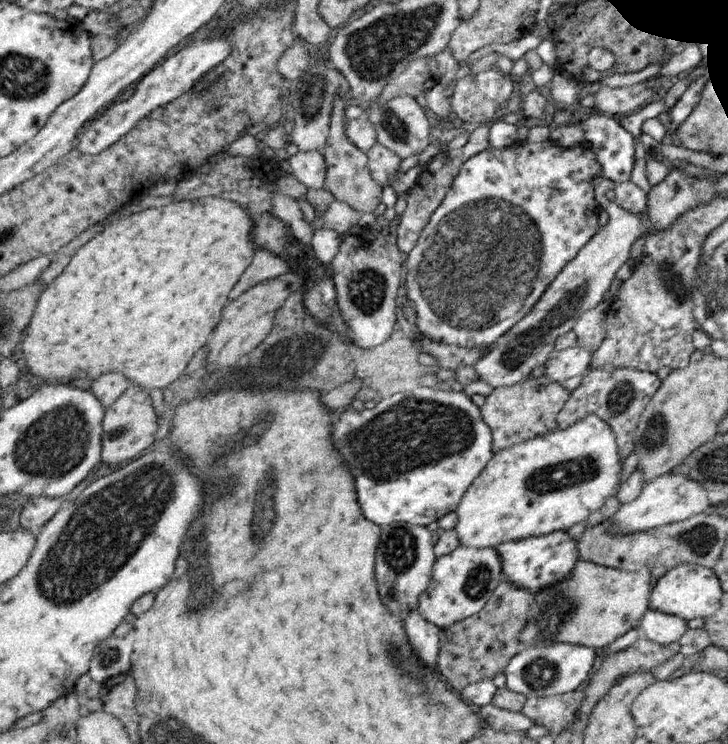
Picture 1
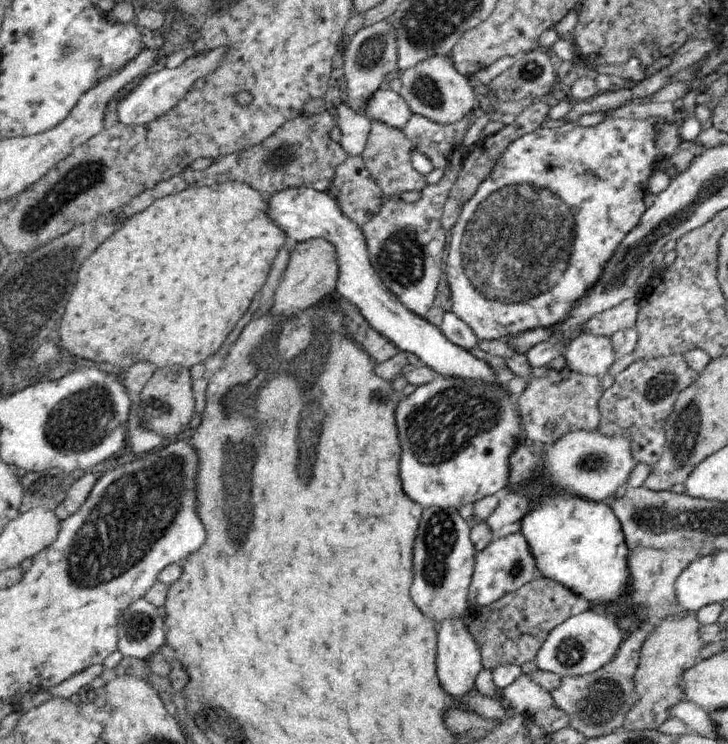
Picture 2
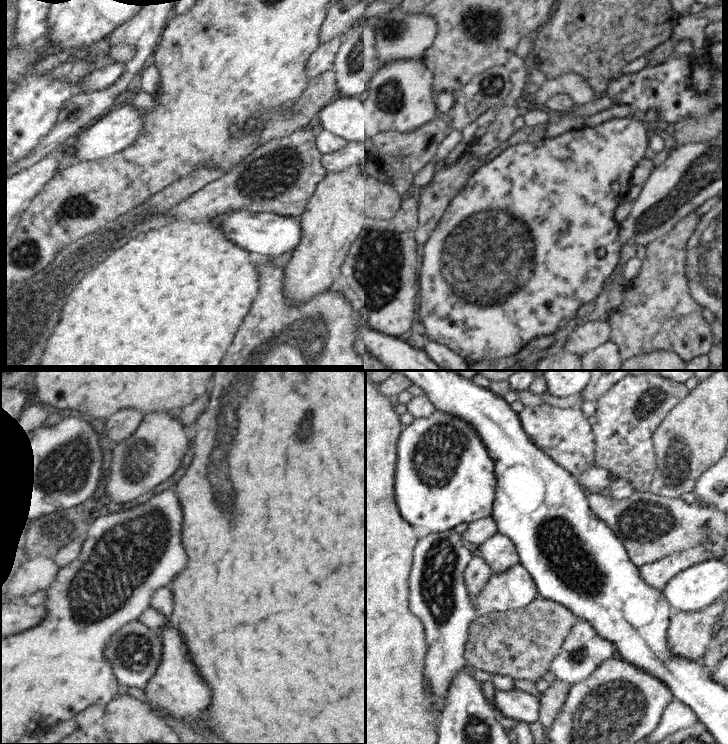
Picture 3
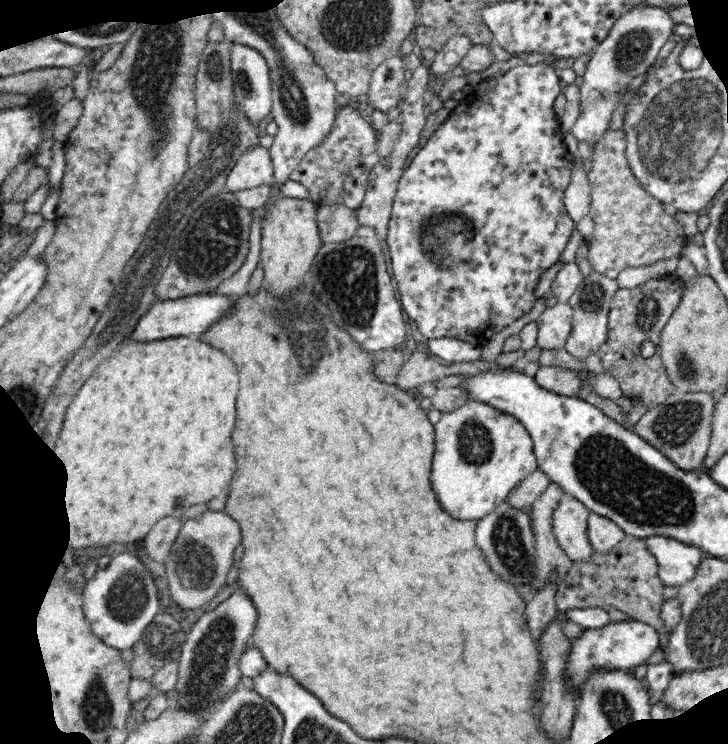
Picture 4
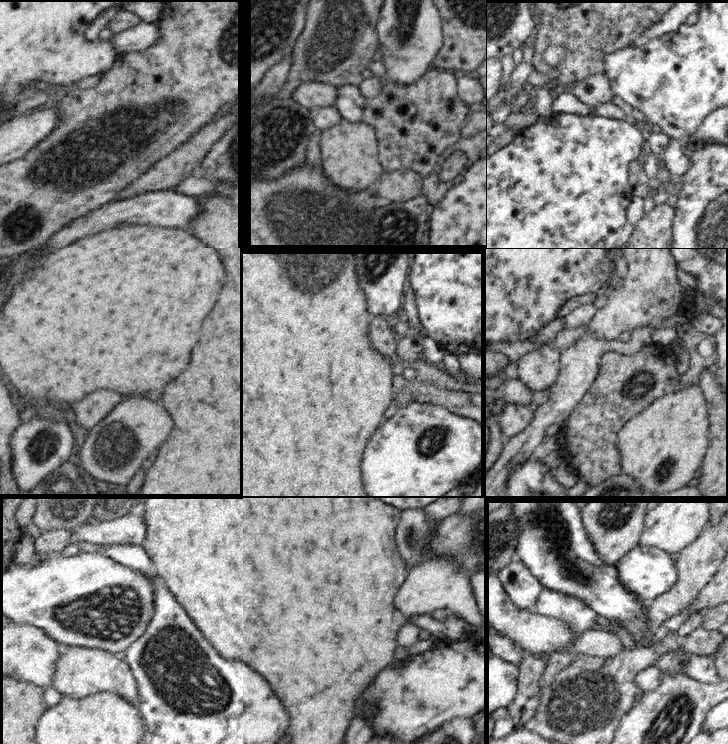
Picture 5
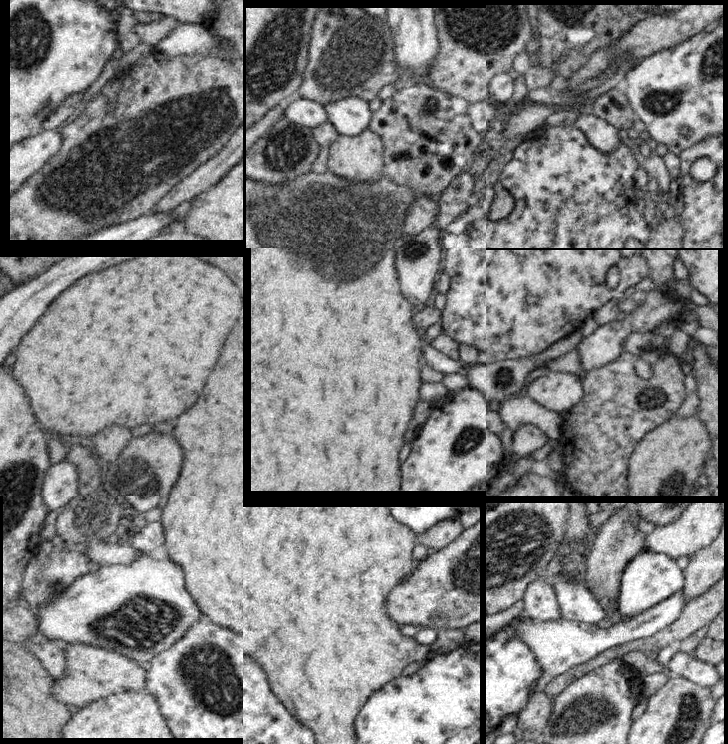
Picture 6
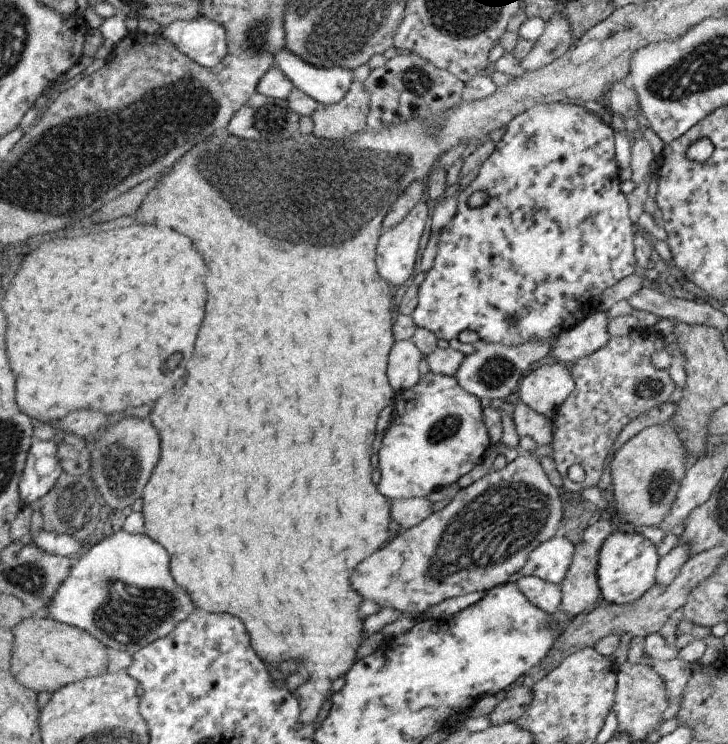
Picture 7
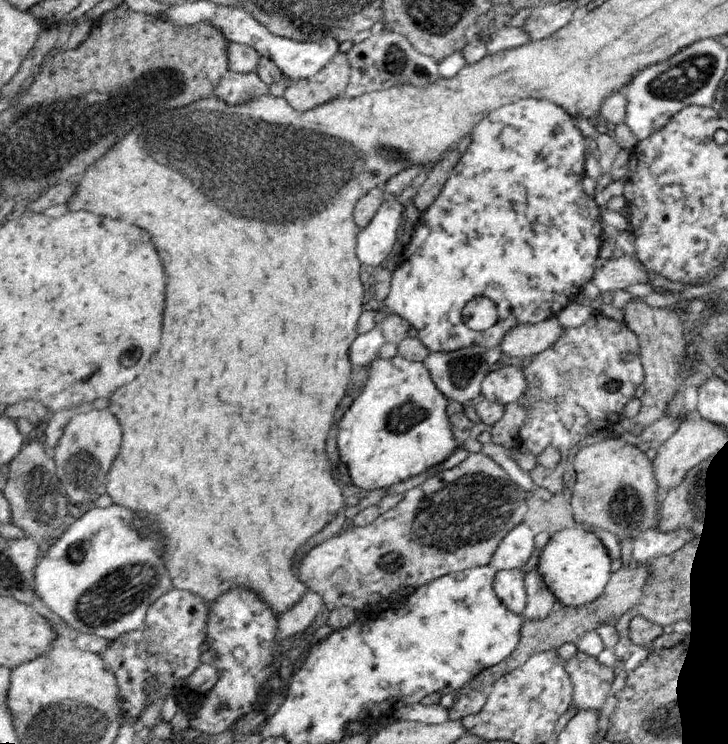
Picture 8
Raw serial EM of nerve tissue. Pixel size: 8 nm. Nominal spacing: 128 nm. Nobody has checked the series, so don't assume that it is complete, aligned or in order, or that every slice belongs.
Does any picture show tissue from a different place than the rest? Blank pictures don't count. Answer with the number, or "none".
none

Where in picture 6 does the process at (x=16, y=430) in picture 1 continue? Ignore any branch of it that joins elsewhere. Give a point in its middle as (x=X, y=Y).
(x=61, y=492)

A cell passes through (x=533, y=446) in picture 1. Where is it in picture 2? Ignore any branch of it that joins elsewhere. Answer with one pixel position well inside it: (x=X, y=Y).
(x=587, y=463)

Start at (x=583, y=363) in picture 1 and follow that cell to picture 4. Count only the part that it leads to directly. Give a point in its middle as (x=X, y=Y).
(x=556, y=324)

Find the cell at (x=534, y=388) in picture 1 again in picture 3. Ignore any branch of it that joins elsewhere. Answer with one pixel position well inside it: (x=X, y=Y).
(x=566, y=436)

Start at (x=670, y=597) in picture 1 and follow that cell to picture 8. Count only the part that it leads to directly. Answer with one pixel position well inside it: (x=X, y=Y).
(x=574, y=565)

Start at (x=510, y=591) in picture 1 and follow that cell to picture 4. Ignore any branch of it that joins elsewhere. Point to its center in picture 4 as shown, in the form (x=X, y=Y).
(x=626, y=578)

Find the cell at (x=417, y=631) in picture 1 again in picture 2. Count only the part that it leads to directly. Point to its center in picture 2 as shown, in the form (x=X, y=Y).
(x=460, y=661)

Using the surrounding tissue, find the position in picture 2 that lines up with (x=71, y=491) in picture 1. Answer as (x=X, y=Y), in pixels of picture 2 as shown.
(x=107, y=465)

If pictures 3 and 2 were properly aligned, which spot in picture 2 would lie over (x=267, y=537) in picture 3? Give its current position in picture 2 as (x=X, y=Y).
(x=271, y=507)

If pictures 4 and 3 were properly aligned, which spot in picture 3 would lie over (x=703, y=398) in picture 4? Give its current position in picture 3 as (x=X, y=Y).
(x=671, y=504)

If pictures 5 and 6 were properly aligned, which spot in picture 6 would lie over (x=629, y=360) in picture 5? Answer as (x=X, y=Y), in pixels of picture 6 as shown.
(x=639, y=371)

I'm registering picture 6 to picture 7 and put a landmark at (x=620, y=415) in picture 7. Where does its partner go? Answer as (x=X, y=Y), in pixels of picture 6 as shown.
(x=628, y=426)

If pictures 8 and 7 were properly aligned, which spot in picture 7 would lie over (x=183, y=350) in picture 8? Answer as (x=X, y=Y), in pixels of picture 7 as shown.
(x=217, y=365)

